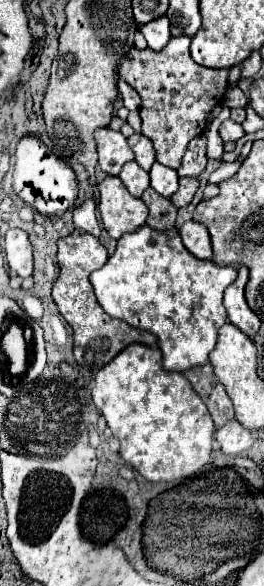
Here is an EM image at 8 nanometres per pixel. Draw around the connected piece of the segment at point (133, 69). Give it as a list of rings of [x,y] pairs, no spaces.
[[[186,35],[172,37],[160,53],[134,47],[118,67],[122,79],[132,85],[142,99],[142,133],[154,143],[156,161],[172,169],[180,167],[188,143],[204,133],[208,113],[222,103],[228,89],[228,69],[208,69],[198,65],[190,57],[188,47],[190,37]]]

